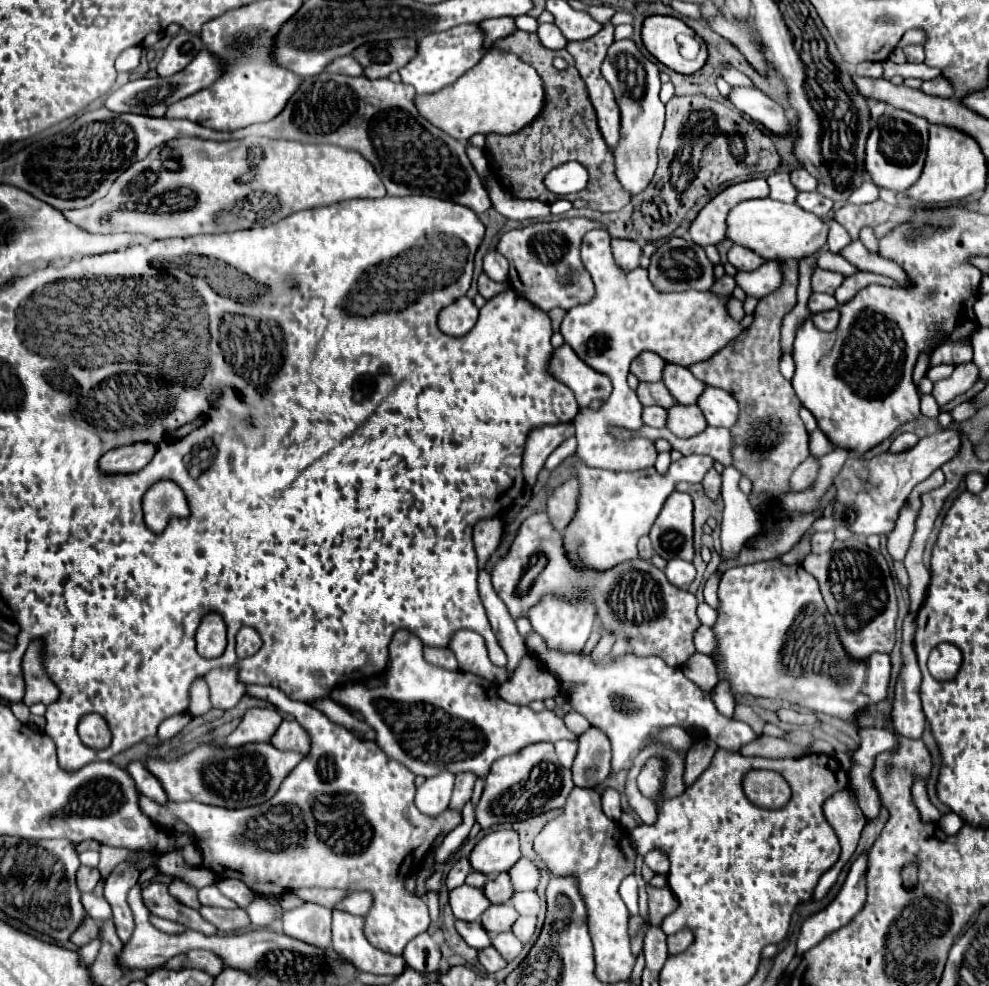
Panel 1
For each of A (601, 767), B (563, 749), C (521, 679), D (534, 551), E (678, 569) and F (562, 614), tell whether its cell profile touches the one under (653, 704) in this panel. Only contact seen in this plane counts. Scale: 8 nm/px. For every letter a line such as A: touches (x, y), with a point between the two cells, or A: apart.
A: touches (610, 745)
B: apart
C: touches (545, 668)
D: touches (655, 655)
E: apart
F: touches (552, 648)

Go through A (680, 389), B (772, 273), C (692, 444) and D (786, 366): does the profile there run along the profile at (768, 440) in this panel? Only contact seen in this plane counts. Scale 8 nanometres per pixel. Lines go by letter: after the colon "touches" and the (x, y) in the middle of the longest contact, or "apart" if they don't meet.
A: touches (696, 377)
B: touches (782, 282)
C: touches (732, 447)
D: touches (780, 371)

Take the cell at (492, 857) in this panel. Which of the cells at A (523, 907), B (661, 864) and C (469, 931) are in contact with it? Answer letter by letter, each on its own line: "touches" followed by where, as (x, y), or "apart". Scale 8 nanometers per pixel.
A: apart
B: apart
C: apart

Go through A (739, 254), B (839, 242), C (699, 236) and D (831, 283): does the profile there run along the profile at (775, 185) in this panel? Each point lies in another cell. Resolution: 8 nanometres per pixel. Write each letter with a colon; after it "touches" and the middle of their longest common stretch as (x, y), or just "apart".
A: apart
B: apart
C: touches (768, 188)
D: apart

